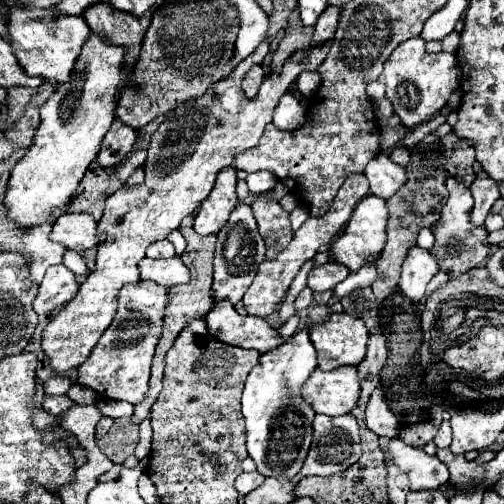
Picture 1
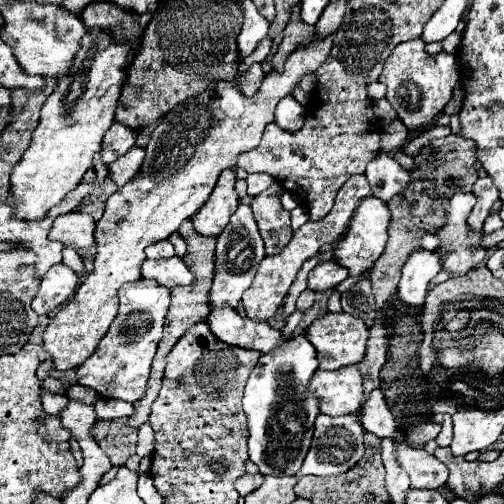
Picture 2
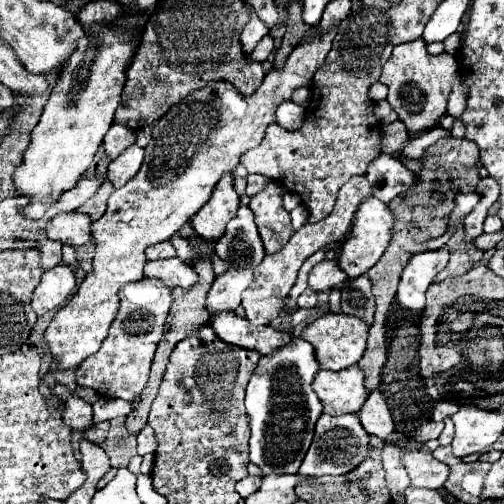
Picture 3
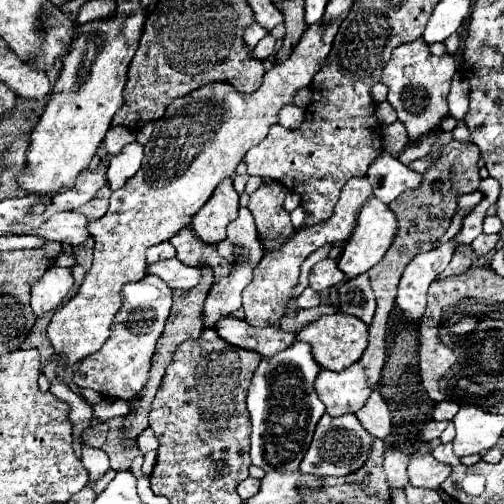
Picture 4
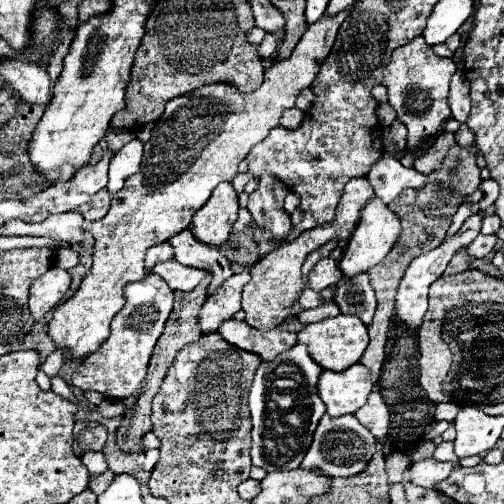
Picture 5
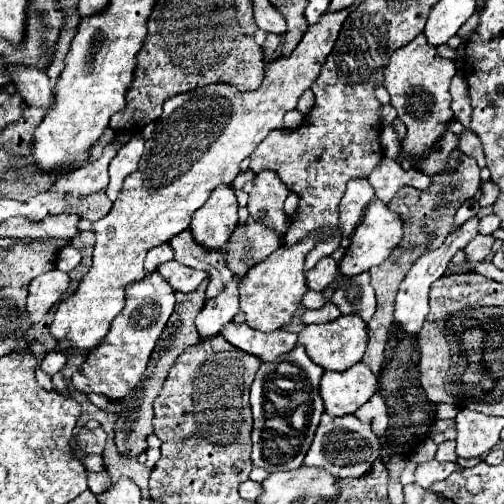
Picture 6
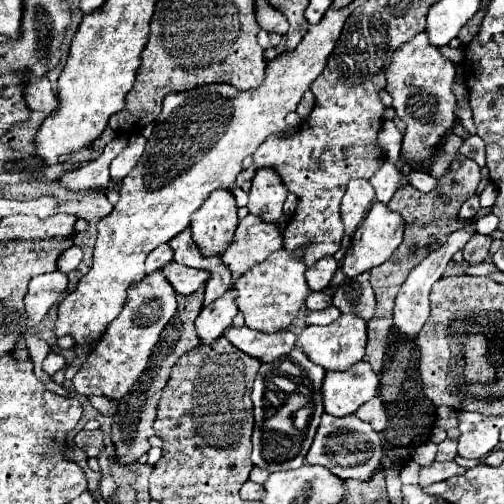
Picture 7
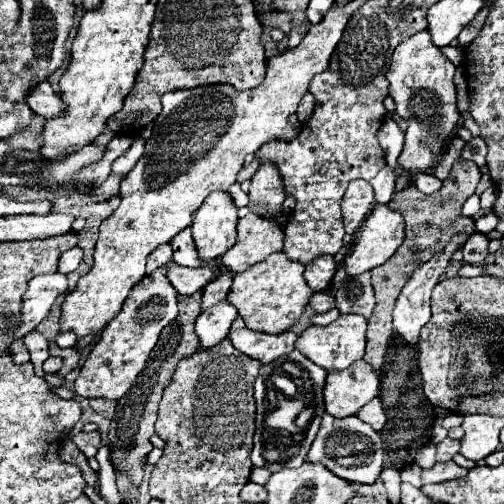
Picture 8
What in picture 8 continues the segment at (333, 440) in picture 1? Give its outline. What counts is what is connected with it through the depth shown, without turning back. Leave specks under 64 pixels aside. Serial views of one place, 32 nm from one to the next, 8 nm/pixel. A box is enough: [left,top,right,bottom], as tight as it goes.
[308,414,384,484]

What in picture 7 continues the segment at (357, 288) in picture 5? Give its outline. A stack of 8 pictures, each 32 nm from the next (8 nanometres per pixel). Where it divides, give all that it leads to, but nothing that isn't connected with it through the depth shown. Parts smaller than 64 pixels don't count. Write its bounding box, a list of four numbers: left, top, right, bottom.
[334,272,376,320]

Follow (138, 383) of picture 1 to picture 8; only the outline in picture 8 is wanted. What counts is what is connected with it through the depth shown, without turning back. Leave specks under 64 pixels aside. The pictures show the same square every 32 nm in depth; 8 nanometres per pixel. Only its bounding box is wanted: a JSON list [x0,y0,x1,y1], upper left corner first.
[76,266,178,400]

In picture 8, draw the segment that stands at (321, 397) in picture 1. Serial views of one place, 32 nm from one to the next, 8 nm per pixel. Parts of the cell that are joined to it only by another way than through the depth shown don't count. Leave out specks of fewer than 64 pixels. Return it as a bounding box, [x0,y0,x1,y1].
[324,360,380,418]

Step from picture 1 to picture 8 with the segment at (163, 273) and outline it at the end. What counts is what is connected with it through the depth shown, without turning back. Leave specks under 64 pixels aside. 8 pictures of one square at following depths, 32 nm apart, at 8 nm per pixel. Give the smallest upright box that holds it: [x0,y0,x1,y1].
[168,264,216,296]

